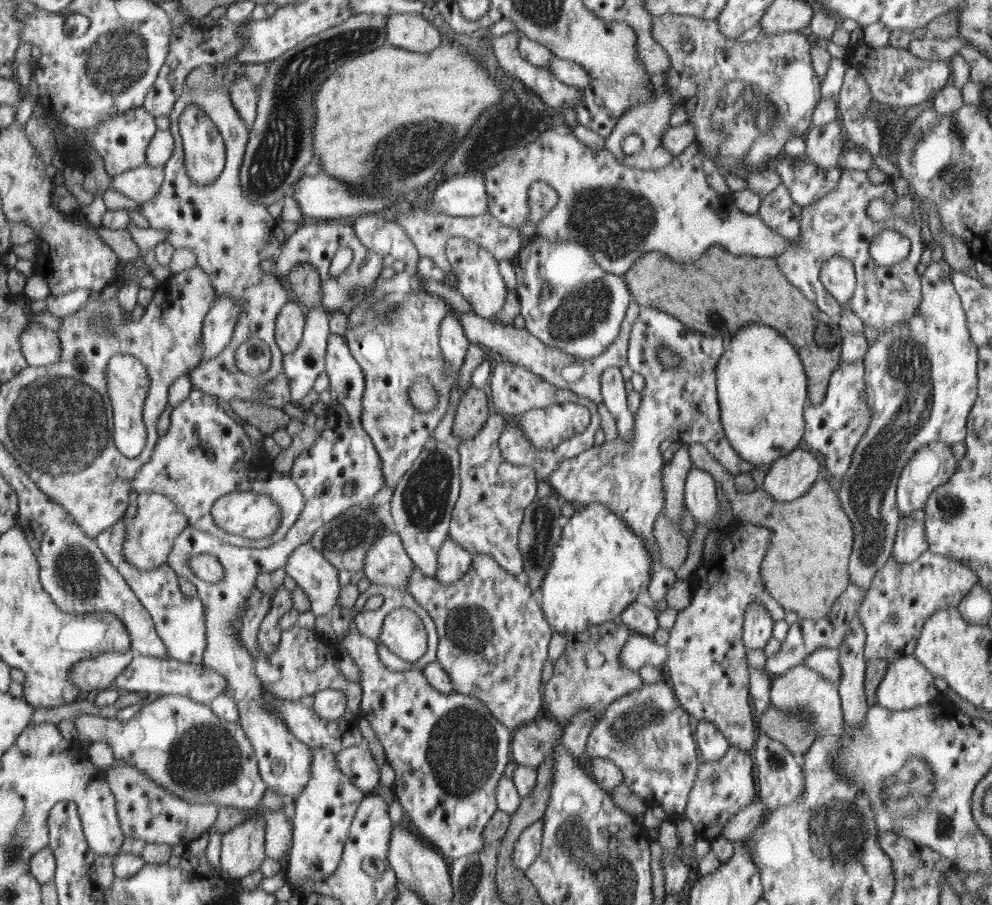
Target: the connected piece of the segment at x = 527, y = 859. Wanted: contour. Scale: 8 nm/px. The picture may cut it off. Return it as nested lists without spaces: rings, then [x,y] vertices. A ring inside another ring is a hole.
[[[541,819],[525,828],[520,835],[519,842],[516,842],[514,856],[511,856],[516,869],[525,872],[538,857],[542,846],[543,828],[544,823]]]

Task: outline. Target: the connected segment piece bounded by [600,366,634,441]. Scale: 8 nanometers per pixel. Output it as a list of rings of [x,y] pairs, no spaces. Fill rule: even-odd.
[[[609,366],[603,371],[600,389],[603,403],[616,419],[618,435],[624,441],[630,441],[634,431],[634,414],[627,407],[628,387],[618,366]]]

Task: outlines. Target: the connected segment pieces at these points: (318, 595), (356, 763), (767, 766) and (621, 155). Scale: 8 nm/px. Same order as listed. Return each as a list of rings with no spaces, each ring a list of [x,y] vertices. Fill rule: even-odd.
[[[310,542],[298,547],[288,559],[285,570],[305,590],[311,611],[322,616],[330,614],[340,594],[339,569]]]
[[[354,746],[339,751],[336,756],[340,771],[365,794],[374,793],[380,779],[380,769],[371,751],[365,746]]]
[[[761,733],[758,744],[753,749],[753,756],[757,770],[756,777],[759,780],[760,797],[758,800],[764,803],[770,812],[785,807],[786,804],[801,796],[804,770],[801,769],[784,745]]]
[[[660,74],[657,78],[656,76],[650,76],[650,84],[652,84],[652,92],[654,92],[652,99],[628,107],[624,111],[624,115],[618,119],[614,131],[605,138],[605,148],[614,153],[623,164],[630,166],[630,168],[661,169],[676,159],[676,156],[672,156],[662,144],[662,135],[670,127],[672,107],[674,107],[674,98],[672,98],[672,92],[666,88],[666,81],[668,81],[666,74]],[[630,134],[636,134],[636,136],[642,138],[642,150],[638,150],[634,154],[625,154],[622,150],[622,142]]]

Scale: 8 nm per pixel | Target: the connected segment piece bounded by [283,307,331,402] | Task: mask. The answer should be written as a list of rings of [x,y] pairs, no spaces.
[[[322,308],[308,310],[306,319],[306,330],[303,340],[296,350],[290,354],[283,355],[283,373],[288,379],[291,399],[294,402],[302,400],[306,394],[313,390],[314,383],[318,376],[325,370],[327,362],[327,344],[331,336],[331,324],[327,312]]]

